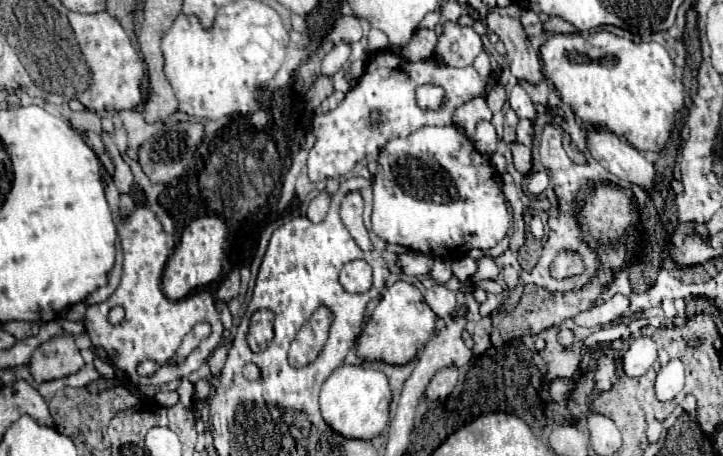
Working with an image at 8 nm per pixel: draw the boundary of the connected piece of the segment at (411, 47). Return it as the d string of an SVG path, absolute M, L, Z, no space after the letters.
M419 30L419 34L415 34L411 42L401 50L401 56L411 62L429 58L435 52L435 44L437 44L437 34L433 30Z

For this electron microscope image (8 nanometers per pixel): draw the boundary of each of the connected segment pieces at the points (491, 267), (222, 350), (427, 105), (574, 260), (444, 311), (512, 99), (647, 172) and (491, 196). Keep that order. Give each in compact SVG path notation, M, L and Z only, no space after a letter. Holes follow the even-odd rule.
M483 256L481 260L479 260L479 264L477 264L477 270L475 270L475 274L469 278L469 284L463 284L461 286L461 290L463 292L473 292L475 288L477 288L477 284L479 282L483 282L483 280L489 280L489 278L497 278L497 274L499 274L499 266L495 264L495 260L491 258L491 256Z
M227 342L227 344L223 344L223 346L219 346L219 348L211 354L211 358L209 358L211 374L219 374L219 370L221 370L221 368L223 368L223 364L225 364L227 350L229 350L229 342Z
M423 84L415 90L415 98L421 109L437 111L445 100L445 91L441 86L435 86L435 84ZM437 92L441 92L441 94Z
M571 250L559 252L559 254L555 256L553 264L551 264L551 276L557 278L557 280L577 276L577 274L581 274L583 270L585 270L585 266L583 266L581 254L571 252Z
M435 284L433 288L425 290L425 302L431 306L431 310L443 318L443 320L449 320L455 306L457 306L457 300L455 300L455 292L449 290L447 286L443 284Z
M517 84L511 94L509 94L509 106L515 110L515 114L519 118L527 118L527 120L535 120L537 116L537 110L535 110L535 104L533 100L527 96L527 92Z
M589 130L587 144L591 156L611 174L625 182L641 186L647 194L653 192L655 166L647 162L631 144L605 130Z
M423 126L407 138L391 140L381 150L381 154L377 158L377 174L375 174L375 180L373 180L373 214L371 214L371 228L381 240L385 240L389 244L401 244L409 250L415 250L415 252L421 252L421 254L427 254L427 256L433 256L433 258L447 258L447 254L451 254L451 256L467 254L467 250L471 250L471 248L489 250L491 246L495 246L497 242L503 240L503 236L509 230L509 224L511 224L511 212L505 204L505 196L503 196L501 184L499 184L499 174L497 174L495 166L485 156L481 156L475 150L473 142L455 126Z

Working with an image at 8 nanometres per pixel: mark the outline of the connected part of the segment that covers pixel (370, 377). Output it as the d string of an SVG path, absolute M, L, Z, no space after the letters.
M341 366L321 386L319 394L323 420L345 438L371 440L379 436L389 422L391 390L387 376L369 366Z

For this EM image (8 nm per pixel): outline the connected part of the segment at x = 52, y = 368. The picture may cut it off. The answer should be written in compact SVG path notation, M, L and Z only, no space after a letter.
M57 336L45 344L41 344L29 362L29 370L35 382L47 382L65 378L69 374L79 372L85 366L79 348L75 346L73 336Z

